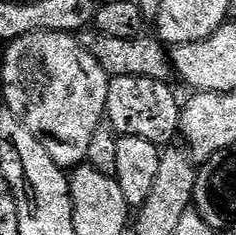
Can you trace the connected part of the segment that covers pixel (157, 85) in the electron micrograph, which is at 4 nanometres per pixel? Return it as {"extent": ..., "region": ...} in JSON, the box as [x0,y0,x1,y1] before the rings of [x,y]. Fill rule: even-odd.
{"extent":[105,76,182,147],"region":[[[123,76],[113,78],[109,83],[105,113],[108,125],[121,136],[139,136],[151,140],[159,147],[172,143],[181,129],[182,103],[177,103],[169,82],[160,82],[150,78]]]}

